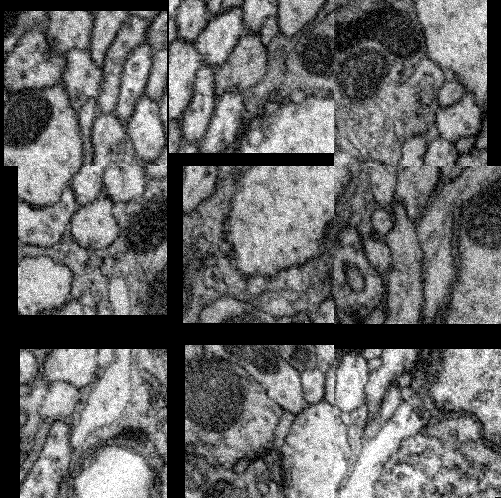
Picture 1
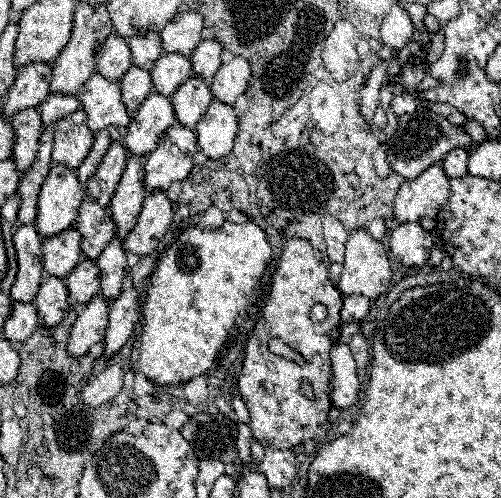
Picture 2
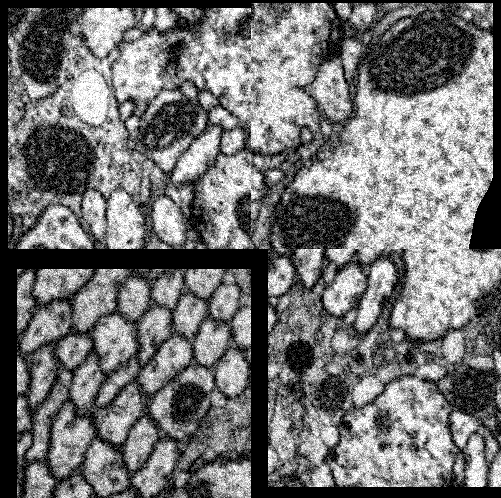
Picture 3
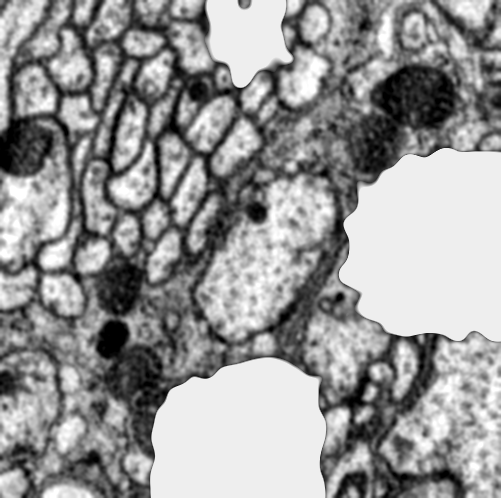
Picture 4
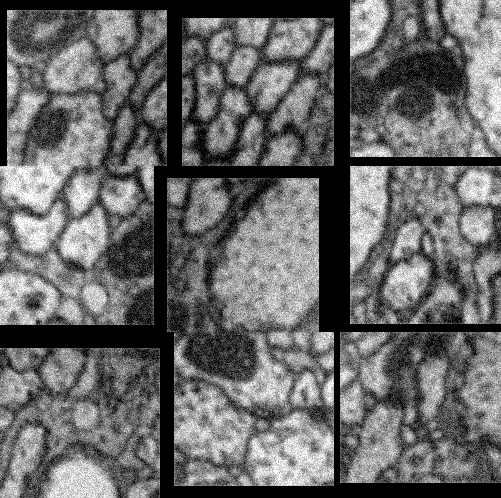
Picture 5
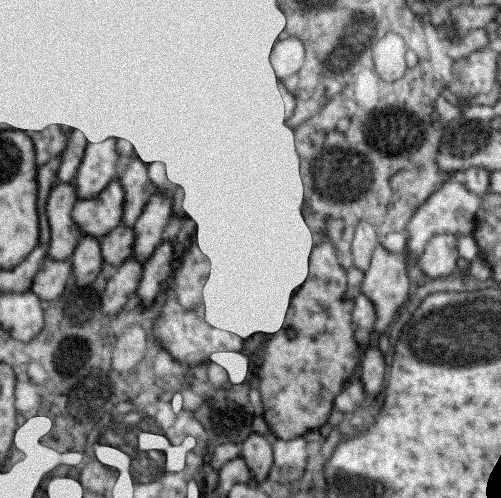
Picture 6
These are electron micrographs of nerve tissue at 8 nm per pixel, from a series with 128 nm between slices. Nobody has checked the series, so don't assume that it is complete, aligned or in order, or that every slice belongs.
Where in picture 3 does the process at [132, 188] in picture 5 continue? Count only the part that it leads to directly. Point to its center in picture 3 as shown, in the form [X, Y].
[281, 274]

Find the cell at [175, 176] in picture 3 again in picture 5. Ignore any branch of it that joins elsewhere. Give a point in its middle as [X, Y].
[406, 282]

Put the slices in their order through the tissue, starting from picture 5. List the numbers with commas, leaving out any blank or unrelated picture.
5, 1, 4, 6, 2, 3

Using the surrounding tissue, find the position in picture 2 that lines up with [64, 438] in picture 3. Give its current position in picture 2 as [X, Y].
[42, 215]

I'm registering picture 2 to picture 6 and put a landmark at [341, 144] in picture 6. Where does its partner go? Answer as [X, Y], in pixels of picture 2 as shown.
[306, 147]

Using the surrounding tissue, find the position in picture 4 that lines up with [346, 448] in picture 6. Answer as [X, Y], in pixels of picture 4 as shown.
[387, 419]

